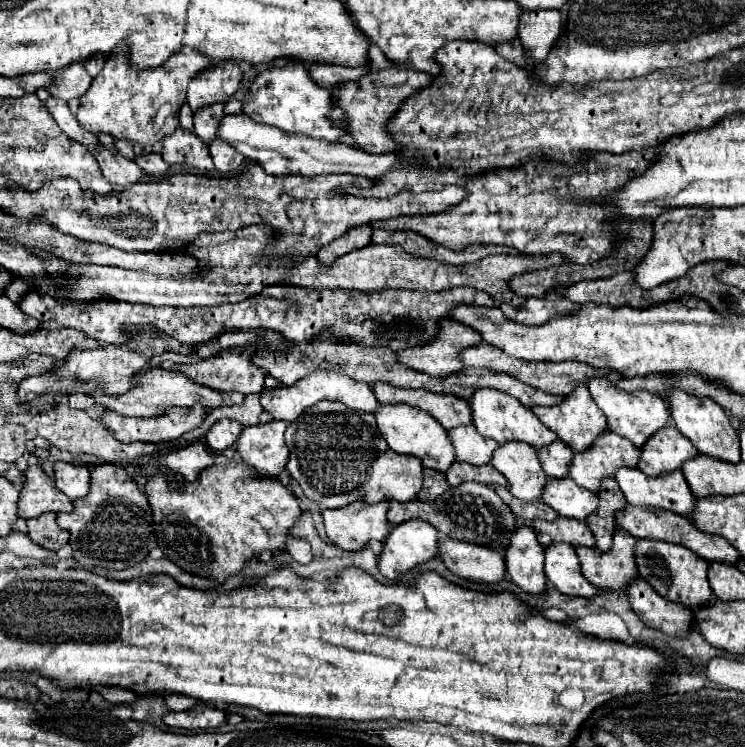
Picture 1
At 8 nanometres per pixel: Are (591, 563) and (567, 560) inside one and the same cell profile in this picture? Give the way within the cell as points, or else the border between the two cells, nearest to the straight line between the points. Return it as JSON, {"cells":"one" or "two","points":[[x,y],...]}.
{"cells":"two","points":[[575,548],[576,553],[579,557],[579,562],[584,577],[586,577],[586,579],[592,585],[594,585],[596,589],[599,590]]}

